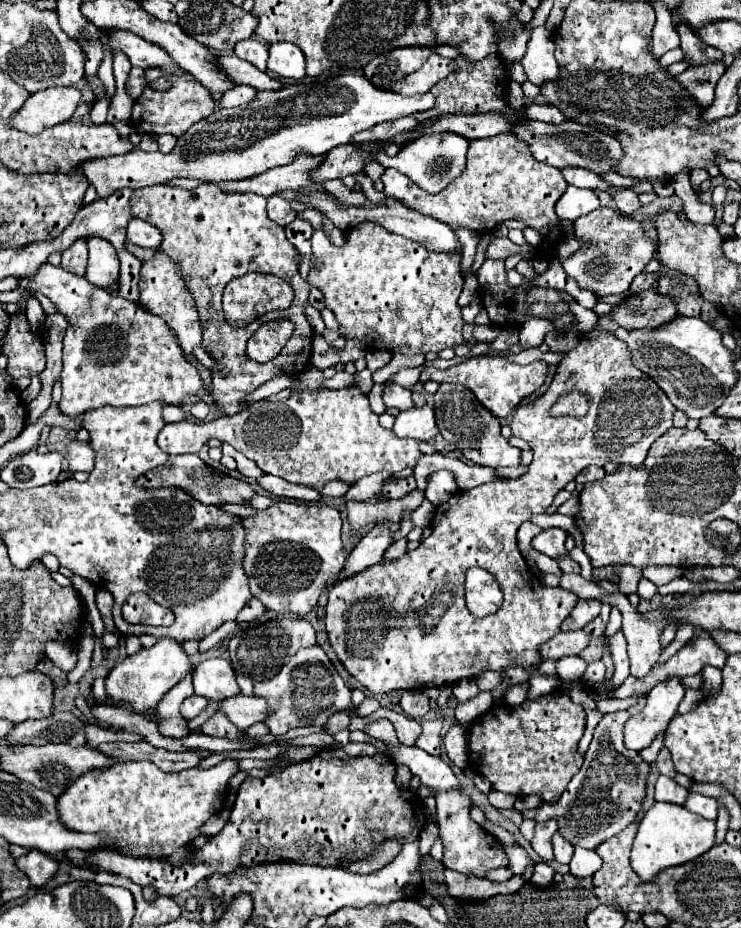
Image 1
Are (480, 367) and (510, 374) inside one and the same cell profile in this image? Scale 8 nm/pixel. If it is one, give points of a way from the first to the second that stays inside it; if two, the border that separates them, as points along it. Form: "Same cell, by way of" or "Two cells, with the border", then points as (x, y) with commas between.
Same cell, by way of (494, 375)

